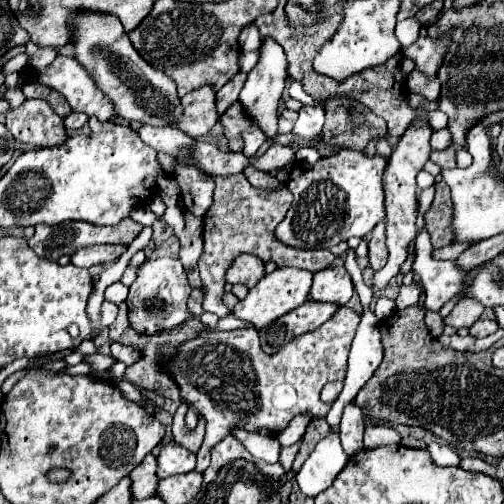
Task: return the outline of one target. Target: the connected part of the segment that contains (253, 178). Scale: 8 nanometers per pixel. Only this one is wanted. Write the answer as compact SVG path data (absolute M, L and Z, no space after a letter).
M247 166L247 168L243 170L243 174L245 174L245 178L247 178L253 186L257 186L257 188L273 190L273 188L281 186L281 182L279 182L277 178L269 176L269 174L267 174L267 172L263 172L263 170L257 170L255 166Z

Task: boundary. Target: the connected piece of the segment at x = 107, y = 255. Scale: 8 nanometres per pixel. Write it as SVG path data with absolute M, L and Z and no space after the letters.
M105 244L105 246L87 246L79 248L69 256L69 262L79 266L79 268L91 268L95 264L107 264L119 258L127 246L117 246L117 244Z

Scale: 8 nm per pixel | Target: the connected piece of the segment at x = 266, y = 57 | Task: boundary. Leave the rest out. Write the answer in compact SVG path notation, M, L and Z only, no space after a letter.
M263 40L263 46L259 48L259 64L251 70L251 74L247 76L247 82L239 94L239 102L243 108L243 114L259 128L263 128L263 134L267 138L267 142L275 142L277 138L277 106L279 106L279 98L285 90L285 82L287 82L287 60L285 60L285 52L283 48L275 42L275 40Z

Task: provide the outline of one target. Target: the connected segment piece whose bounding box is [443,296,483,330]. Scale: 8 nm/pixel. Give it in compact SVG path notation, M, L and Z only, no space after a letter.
M465 296L463 300L459 300L459 302L455 304L453 312L451 312L443 322L449 324L449 326L453 326L453 328L457 328L457 330L459 330L459 328L469 328L473 322L479 320L481 312L483 312L483 304L477 302L477 300L471 298L471 296Z

